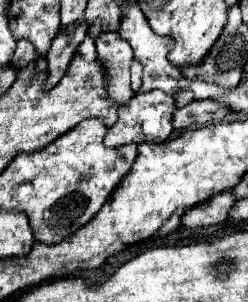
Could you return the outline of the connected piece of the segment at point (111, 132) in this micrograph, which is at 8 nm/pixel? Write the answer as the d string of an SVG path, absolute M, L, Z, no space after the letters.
M159 90L135 94L129 104L125 104L117 110L117 122L107 130L105 144L109 148L115 148L115 146L131 144L131 142L135 142L135 144L165 142L169 138L169 134L173 132L173 124L171 124L173 110L175 110L175 100L173 100L171 94L159 92Z

